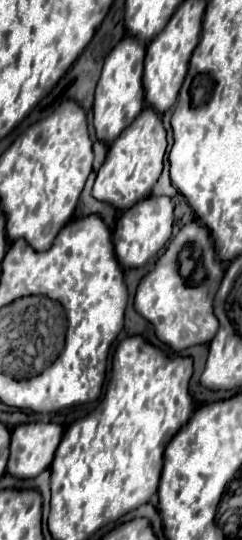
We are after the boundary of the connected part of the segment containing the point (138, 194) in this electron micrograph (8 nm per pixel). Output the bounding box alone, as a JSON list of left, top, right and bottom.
[93,107,167,211]

